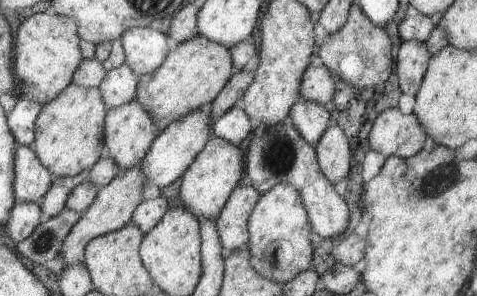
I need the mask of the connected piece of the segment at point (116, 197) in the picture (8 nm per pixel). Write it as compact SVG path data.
M133 168L129 170L123 178L115 178L109 186L105 186L97 200L91 204L91 208L81 214L81 220L77 222L77 226L71 230L71 234L65 238L65 244L63 244L63 254L61 254L61 270L63 274L77 266L77 264L83 264L85 258L87 258L87 248L93 240L97 240L99 236L107 236L107 234L113 234L113 232L119 232L123 228L127 228L127 224L135 218L135 212L137 208L145 202L143 200L143 192L145 192L145 184L147 184L147 176L143 172L143 168Z

